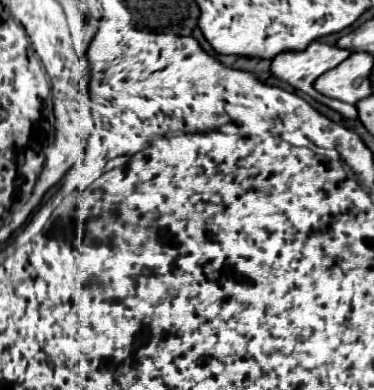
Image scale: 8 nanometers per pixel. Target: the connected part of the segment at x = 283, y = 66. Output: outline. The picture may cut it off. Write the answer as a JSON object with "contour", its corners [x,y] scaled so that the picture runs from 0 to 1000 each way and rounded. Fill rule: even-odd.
{"contour":[[[840,105],[840,110],[829,110],[818,126],[807,126],[807,131],[754,131],[754,136],[743,136],[733,151],[727,151],[727,192],[733,197],[743,197],[749,208],[759,208],[759,213],[770,213],[770,218],[781,218],[786,228],[797,228],[797,233],[813,233],[818,244],[829,244],[834,254],[845,254],[845,259],[856,259],[856,264],[866,264],[872,274],[882,274],[882,279],[893,279],[893,285],[904,285],[914,300],[925,300],[925,305],[952,305],[957,300],[957,290],[952,290],[952,274],[947,269],[930,269],[930,264],[914,264],[914,259],[898,259],[898,254],[877,254],[877,249],[866,249],[866,244],[856,244],[834,218],[840,218],[840,208],[850,203],[850,192],[861,192],[866,182],[877,182],[877,177],[888,177],[888,172],[898,172],[904,162],[914,162],[925,146],[936,141],[936,131],[925,131],[925,126],[904,126],[904,121],[893,121],[893,115],[877,115],[877,110],[850,110],[850,105]]]}

